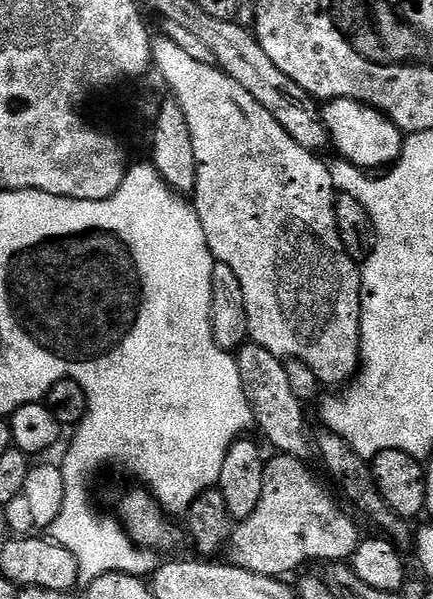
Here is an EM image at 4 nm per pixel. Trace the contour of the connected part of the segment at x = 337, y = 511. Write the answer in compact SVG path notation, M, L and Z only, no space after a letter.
M279 453L267 461L261 503L257 503L257 511L249 519L236 524L229 546L230 564L257 575L283 579L306 561L343 563L355 554L361 540L358 527L303 464L288 453Z

